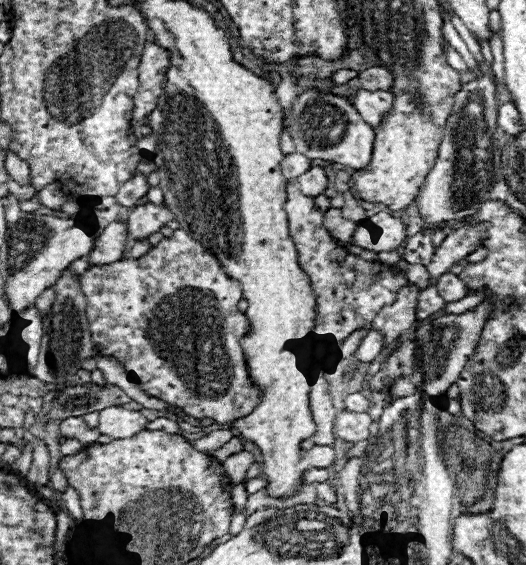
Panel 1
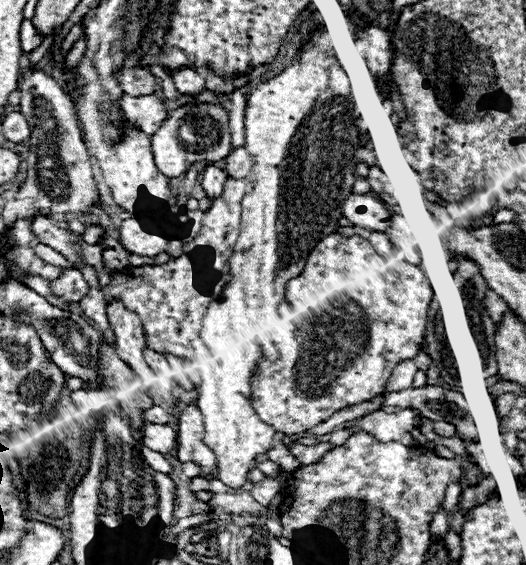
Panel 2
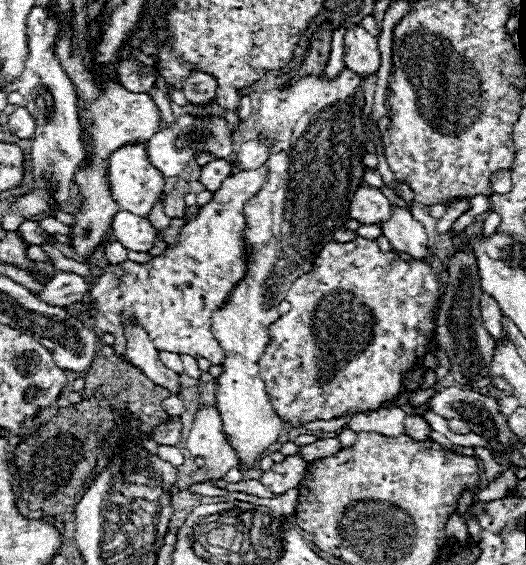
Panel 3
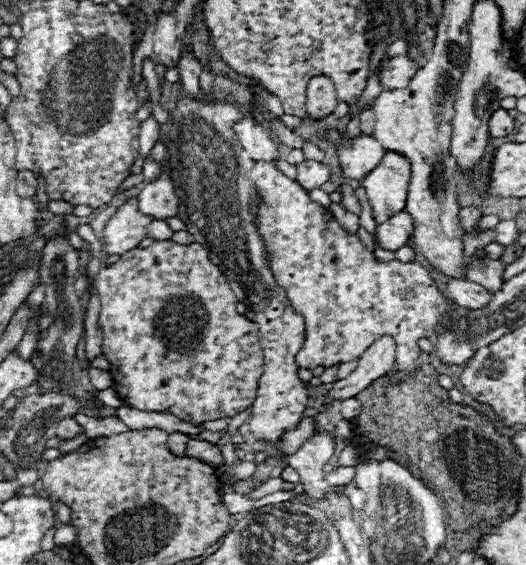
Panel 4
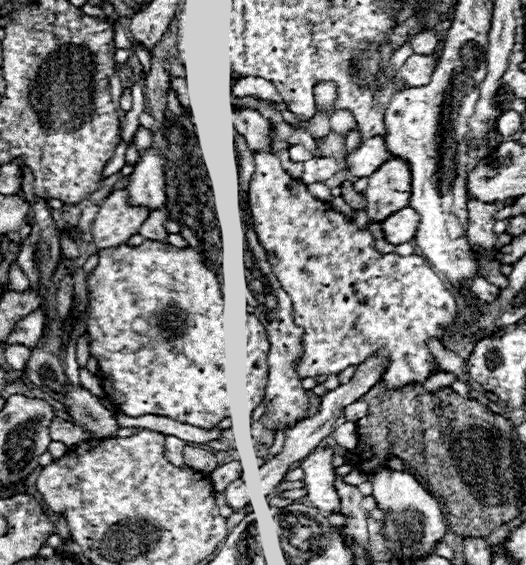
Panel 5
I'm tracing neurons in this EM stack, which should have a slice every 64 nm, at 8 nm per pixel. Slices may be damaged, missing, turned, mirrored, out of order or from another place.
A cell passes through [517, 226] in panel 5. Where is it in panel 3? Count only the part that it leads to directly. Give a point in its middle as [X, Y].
[28, 231]

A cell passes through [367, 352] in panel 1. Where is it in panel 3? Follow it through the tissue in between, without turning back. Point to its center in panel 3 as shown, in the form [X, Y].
[172, 361]

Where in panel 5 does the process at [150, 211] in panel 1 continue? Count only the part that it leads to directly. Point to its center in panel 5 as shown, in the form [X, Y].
[148, 188]

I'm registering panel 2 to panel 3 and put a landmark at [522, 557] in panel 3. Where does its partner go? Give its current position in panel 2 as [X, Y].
[508, 563]

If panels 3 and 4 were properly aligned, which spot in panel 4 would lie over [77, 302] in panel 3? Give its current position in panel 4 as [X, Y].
[448, 302]

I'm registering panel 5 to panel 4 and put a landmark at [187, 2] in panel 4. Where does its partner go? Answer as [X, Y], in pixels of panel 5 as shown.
[162, 1]

